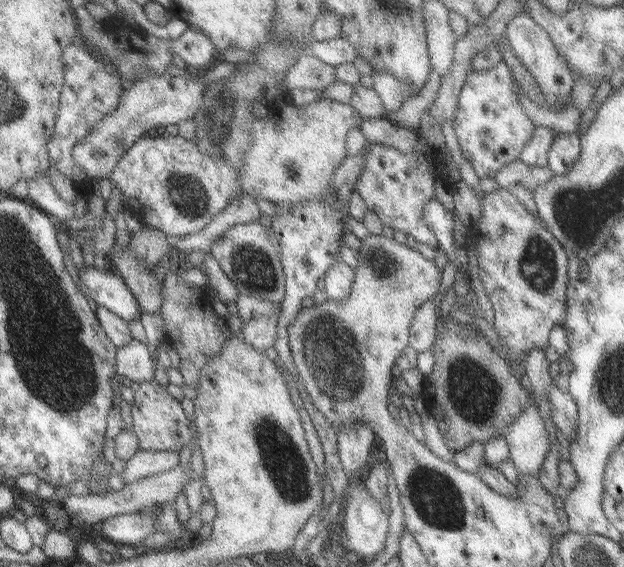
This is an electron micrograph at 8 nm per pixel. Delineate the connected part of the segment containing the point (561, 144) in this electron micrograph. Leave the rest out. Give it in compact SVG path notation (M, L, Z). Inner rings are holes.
M575 133L557 134L548 148L545 167L552 169L554 176L566 173L578 161L579 152L579 137Z

